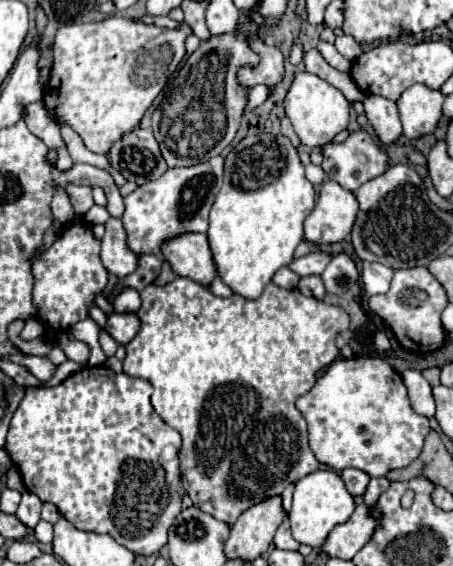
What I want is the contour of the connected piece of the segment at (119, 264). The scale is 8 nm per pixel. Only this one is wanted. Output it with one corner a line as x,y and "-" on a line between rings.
111,217
105,223
105,229
107,231
101,239
101,261
107,271
123,279
137,269
139,257
127,245
127,233
123,229
121,219

